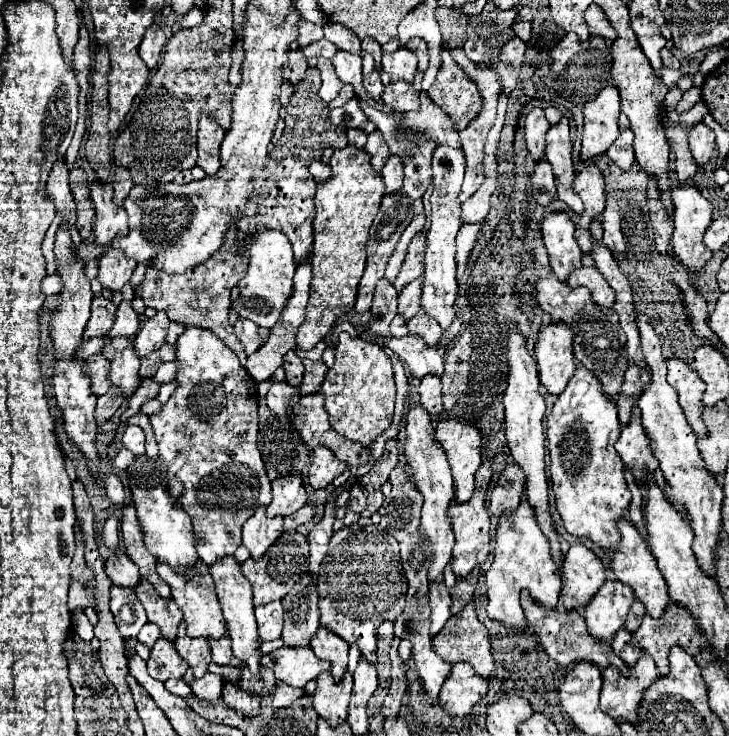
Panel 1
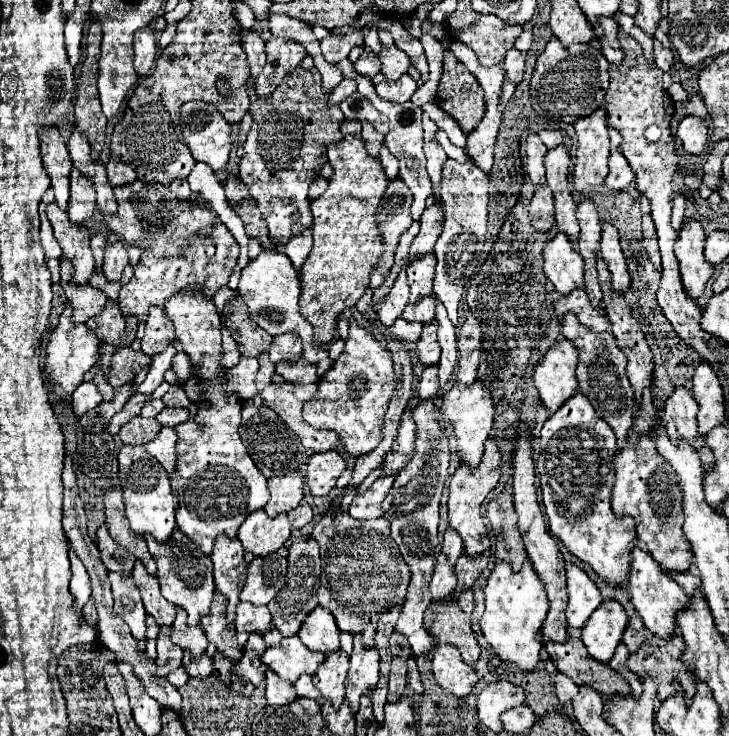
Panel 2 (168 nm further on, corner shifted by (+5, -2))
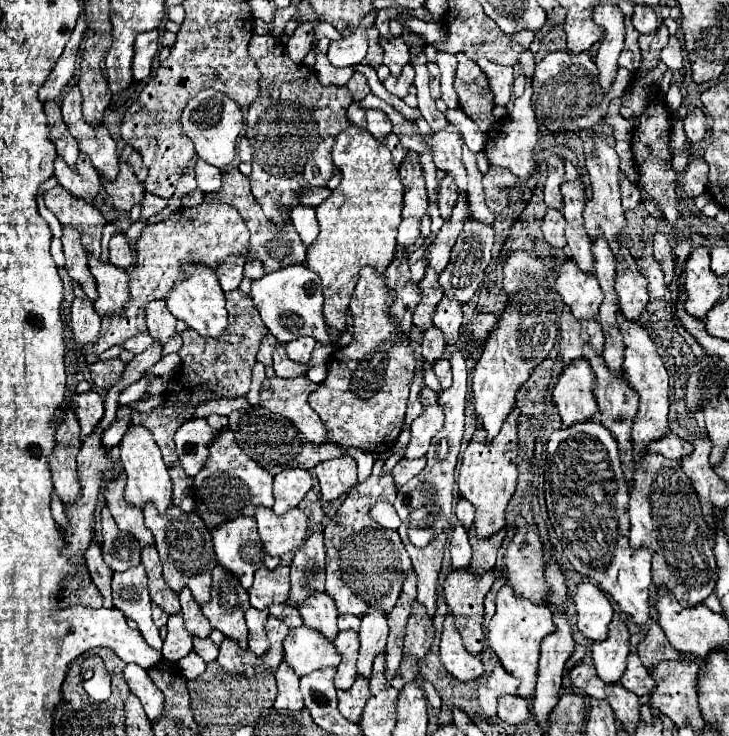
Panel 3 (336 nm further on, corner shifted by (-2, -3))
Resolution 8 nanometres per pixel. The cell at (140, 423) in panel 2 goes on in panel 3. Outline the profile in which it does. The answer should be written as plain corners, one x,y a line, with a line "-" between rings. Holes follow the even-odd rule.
233,290
233,292
227,292
225,298
227,298
227,312
229,312
229,326
221,334
221,338
219,340
201,338
197,332
185,330
181,334
183,336
183,348
179,350
179,356
183,360
181,374
177,376
177,382
175,382
173,390
163,394
163,408
155,410
155,412
149,412
149,414
133,410
133,414
131,414
131,424
147,428
153,434
157,446
161,448
161,454
165,456
169,476
173,480
173,504
177,508
181,508
183,512
193,510
193,494
191,494
193,478
185,476
185,472
179,466
173,436
183,422
193,418
195,406
199,402
209,400
209,398
221,398
221,396
237,398
237,396
245,396
249,392
251,368
257,362
255,356
259,352
261,340
269,332
267,326
263,324
261,316
259,316
259,312
257,312
257,308
253,306
253,300
251,300
249,294
245,294
241,290

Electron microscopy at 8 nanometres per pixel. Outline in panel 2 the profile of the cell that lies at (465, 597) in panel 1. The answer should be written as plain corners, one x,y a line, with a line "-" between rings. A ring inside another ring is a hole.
466,553
460,555
460,559
456,561
456,577
458,577
458,585
454,591
462,593
466,589
470,589
474,585
474,581
480,577
482,569
488,563
488,555
490,553
482,553
476,557
468,557

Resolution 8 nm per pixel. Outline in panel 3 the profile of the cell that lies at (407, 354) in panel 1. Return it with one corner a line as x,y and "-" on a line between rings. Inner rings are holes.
443,298
437,306
437,312
433,316
433,326
439,328
445,334
445,344
455,344
459,338
459,326
461,326
461,304
455,300

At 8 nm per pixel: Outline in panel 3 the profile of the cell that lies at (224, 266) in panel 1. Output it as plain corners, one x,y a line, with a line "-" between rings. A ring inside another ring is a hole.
205,200
201,206
179,208
163,222
145,226
135,248
137,248
137,264
131,270
131,280
129,280
131,298
125,306
125,312
117,318
115,316
103,318
99,342
89,346
85,352
97,350
97,354
101,354
115,344
123,344
125,340
141,332
147,332
145,306
151,300
167,298
169,290
173,290
177,280
185,278
183,262
193,260
195,264
203,264
203,266
209,266
211,270
219,270
219,266
225,262
227,256
233,256
233,254
249,256
249,230
233,206

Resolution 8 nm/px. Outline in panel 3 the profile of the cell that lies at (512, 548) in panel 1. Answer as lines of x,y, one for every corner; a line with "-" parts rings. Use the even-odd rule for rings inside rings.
503,586
495,598
497,612
489,624
489,646
499,656
503,668
521,680
519,696
529,698
535,692
537,680
537,662
539,662
539,646
541,640
553,632
553,614
547,604
533,604
513,592
511,586

